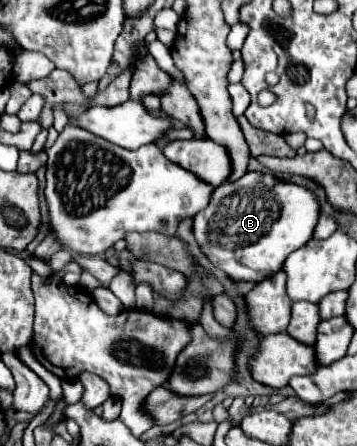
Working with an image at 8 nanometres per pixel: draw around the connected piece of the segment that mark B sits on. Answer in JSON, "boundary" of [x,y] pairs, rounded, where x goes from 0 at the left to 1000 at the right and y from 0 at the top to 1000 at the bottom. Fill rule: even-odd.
{"boundary":[[[692,383],[675,401],[653,410],[625,410],[597,428],[580,469],[569,469],[569,478],[552,478],[541,487],[541,527],[563,563],[580,572],[580,581],[608,603],[630,608],[653,630],[725,635],[770,617],[787,603],[804,572],[849,554],[871,536],[888,487],[894,487],[894,455],[866,424],[821,410],[793,410],[770,401],[759,388]]]}

